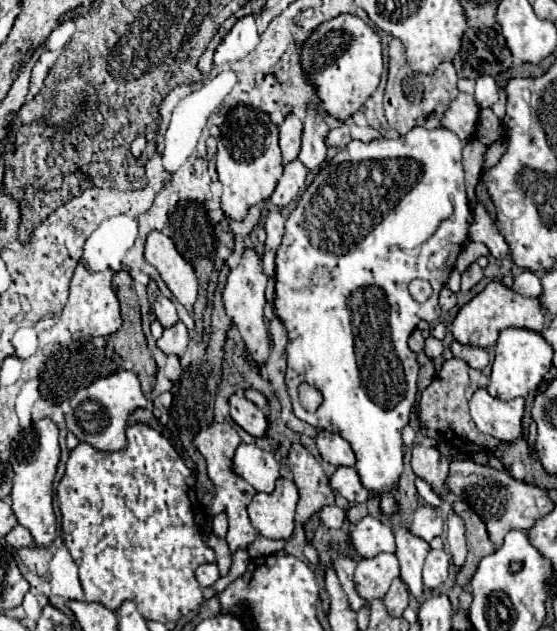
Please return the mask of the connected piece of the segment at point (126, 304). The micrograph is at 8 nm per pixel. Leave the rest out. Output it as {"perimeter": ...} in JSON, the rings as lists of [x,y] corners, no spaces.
{"perimeter":[[[118,272],[112,280],[112,286],[116,288],[116,294],[118,294],[118,300],[120,300],[120,310],[122,310],[122,326],[116,334],[112,334],[114,338],[114,348],[116,348],[116,354],[122,358],[122,366],[126,370],[132,370],[136,372],[140,384],[142,384],[142,392],[144,394],[150,394],[152,388],[154,388],[154,382],[156,382],[156,362],[154,362],[154,356],[152,352],[148,350],[148,344],[146,344],[146,338],[144,338],[144,332],[142,332],[142,326],[140,326],[140,304],[138,304],[138,298],[136,298],[136,292],[132,288],[132,278],[128,272]]]}

